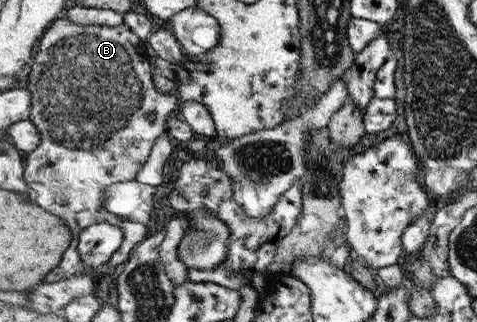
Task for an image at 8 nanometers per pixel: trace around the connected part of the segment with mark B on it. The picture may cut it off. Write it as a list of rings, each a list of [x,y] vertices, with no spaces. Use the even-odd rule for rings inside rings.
[[[69,19],[63,20],[67,28],[65,36],[57,40],[56,44],[47,49],[47,42],[41,42],[41,48],[37,53],[35,65],[29,73],[29,82],[26,87],[32,92],[32,121],[43,133],[42,145],[33,152],[28,153],[26,160],[26,180],[30,188],[36,193],[39,205],[45,210],[65,219],[73,230],[75,240],[65,254],[60,266],[49,276],[47,282],[61,282],[75,278],[84,272],[93,277],[111,272],[119,264],[127,263],[138,247],[145,241],[149,226],[145,223],[133,223],[124,217],[119,217],[105,208],[105,194],[107,188],[113,184],[125,183],[138,179],[140,173],[146,168],[146,164],[152,158],[152,150],[159,137],[167,134],[167,117],[176,109],[177,98],[173,95],[161,94],[157,90],[157,84],[153,80],[152,56],[150,54],[149,41],[142,39],[127,23],[119,28],[95,28],[85,26],[85,32],[75,34]],[[151,114],[156,117],[151,119]],[[99,223],[111,223],[123,228],[125,242],[111,262],[90,268],[83,262],[79,254],[79,234],[85,228]]]

